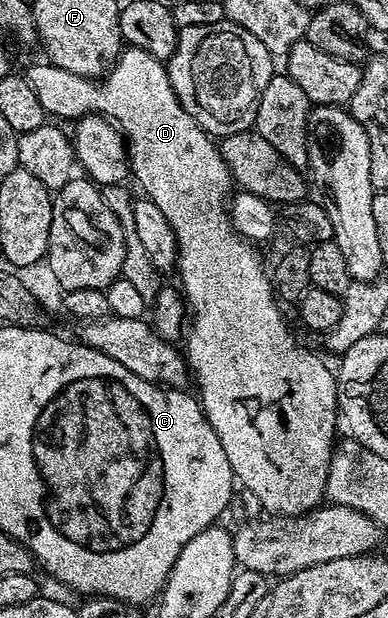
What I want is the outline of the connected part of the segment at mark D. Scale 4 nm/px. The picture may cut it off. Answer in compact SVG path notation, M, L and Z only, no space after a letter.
M133 47L123 48L122 54L118 56L118 61L111 67L109 73L101 79L72 75L72 71L64 71L60 67L49 63L41 64L32 66L28 71L25 70L24 76L29 81L32 91L36 91L36 99L40 99L40 103L46 108L47 114L50 114L53 118L56 116L77 119L86 117L89 113L96 113L99 117L105 117L113 121L118 126L123 138L128 142L128 160L133 180L138 180L138 185L142 188L141 192L151 201L154 201L156 207L160 207L160 211L164 211L164 219L168 219L168 223L176 235L176 243L178 244L176 277L182 280L180 289L184 294L190 316L188 332L184 337L184 342L186 341L186 345L184 344L186 364L192 374L192 381L198 384L196 396L202 406L204 415L208 419L208 423L212 423L212 431L216 431L216 435L220 439L220 447L224 447L224 455L228 455L228 463L232 467L235 478L240 482L241 488L243 485L244 488L250 489L251 495L270 512L267 513L270 515L296 518L319 508L326 497L326 476L330 470L330 455L333 453L336 444L334 424L339 424L340 421L338 378L333 368L329 369L312 350L298 345L297 339L290 334L290 329L286 326L285 319L282 318L281 307L283 308L283 306L275 294L272 277L267 266L266 269L262 266L262 261L258 258L257 251L254 250L257 248L247 241L241 233L238 233L234 229L234 224L230 222L228 198L232 193L232 178L230 169L224 163L221 148L216 144L215 138L202 130L192 119L192 115L188 115L188 111L184 111L184 107L172 91L167 66L156 60L152 55L148 55L148 51Z

